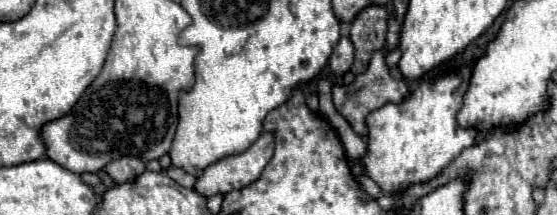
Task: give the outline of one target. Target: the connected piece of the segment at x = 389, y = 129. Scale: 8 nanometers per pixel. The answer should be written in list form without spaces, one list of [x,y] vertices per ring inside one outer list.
[[[466,65],[459,71],[433,80],[431,84],[427,80],[421,80],[419,86],[401,104],[389,102],[367,116],[369,138],[367,138],[367,154],[363,158],[363,164],[365,164],[365,172],[383,188],[383,192],[395,194],[397,190],[403,190],[411,184],[427,182],[435,178],[463,148],[469,148],[475,144],[477,130],[473,126],[463,128],[457,122],[457,114],[463,108],[463,96],[471,76],[472,65]]]

